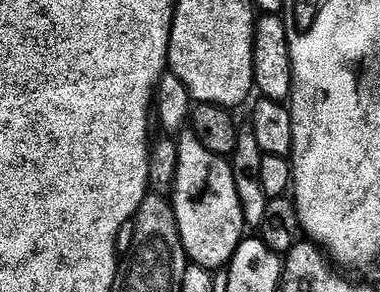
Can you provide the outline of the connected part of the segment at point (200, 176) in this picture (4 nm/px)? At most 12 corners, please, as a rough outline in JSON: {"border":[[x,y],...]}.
{"border":[[177,139],[173,203],[196,267],[222,271],[245,237],[232,163]]}

